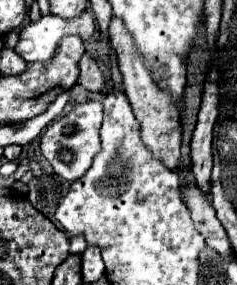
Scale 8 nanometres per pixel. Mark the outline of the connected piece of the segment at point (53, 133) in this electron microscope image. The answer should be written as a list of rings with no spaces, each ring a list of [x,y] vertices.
[[[85,102],[77,104],[67,116],[55,120],[47,132],[41,136],[41,152],[53,166],[55,174],[61,176],[63,180],[79,180],[83,172],[87,172],[93,164],[93,158],[101,152],[101,130],[103,122],[103,104],[101,102]]]

